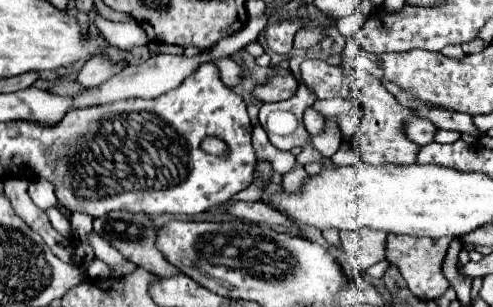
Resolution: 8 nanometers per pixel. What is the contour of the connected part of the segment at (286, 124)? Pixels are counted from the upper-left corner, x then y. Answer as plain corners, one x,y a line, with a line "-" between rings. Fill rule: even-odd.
303,82
297,86
297,92
295,92
295,98
289,98
285,102
277,102
277,104
263,104
261,110
259,110
259,124
263,126
263,130
267,132
271,144
279,150
291,150
293,146
302,147
302,152
296,157
296,161
303,166
319,162
321,166
329,168
333,166
331,160
323,158
321,154
315,149
309,146
309,134
305,132
305,126
303,126
303,110
307,110
307,106
311,106
315,102
315,94
311,94
307,90
307,86
303,86

